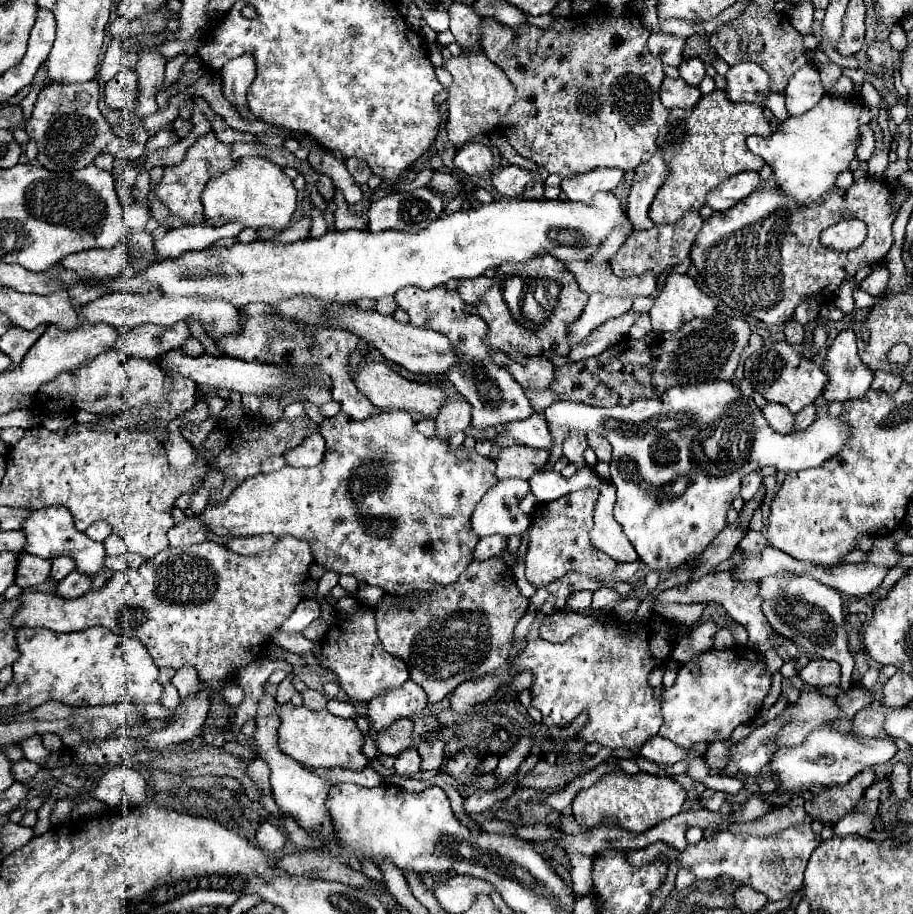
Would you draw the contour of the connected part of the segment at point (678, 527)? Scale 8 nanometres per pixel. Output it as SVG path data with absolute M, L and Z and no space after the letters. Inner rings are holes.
M715 380L697 386L669 388L655 400L637 400L629 406L599 408L581 402L553 402L549 410L541 412L549 422L549 432L557 450L551 454L551 462L557 462L563 454L563 440L567 434L587 436L591 432L605 436L613 446L611 482L617 488L617 502L613 516L621 524L625 536L637 550L639 558L651 570L673 570L685 564L689 558L701 554L707 544L727 526L725 516L731 502L739 496L741 480L765 466L773 466L779 472L805 470L821 466L827 458L833 458L849 436L847 424L837 416L819 416L813 426L801 432L777 434L771 430L753 398L745 398L731 382Z

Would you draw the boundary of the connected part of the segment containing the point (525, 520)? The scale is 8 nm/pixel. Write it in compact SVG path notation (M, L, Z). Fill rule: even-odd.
M501 480L493 486L477 504L471 514L473 532L483 538L491 534L501 536L521 536L531 520L519 510L521 498L529 492L529 482L525 480Z

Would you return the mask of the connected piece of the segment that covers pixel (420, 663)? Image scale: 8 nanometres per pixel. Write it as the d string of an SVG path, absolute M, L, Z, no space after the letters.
M493 558L473 560L457 582L435 588L423 604L381 602L375 620L385 650L407 664L409 678L427 692L427 700L433 704L441 702L459 684L505 666L513 628L525 612L527 598L517 590L509 566Z

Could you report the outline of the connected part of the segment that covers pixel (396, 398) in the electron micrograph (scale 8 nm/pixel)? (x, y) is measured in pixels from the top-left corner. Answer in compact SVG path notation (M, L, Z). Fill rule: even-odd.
M365 364L363 368L357 370L353 380L355 380L355 386L359 388L359 392L365 394L369 398L369 402L381 410L387 410L387 408L389 410L407 410L407 412L417 412L417 414L429 418L429 416L437 414L439 408L447 400L445 392L439 386L411 382L411 380L399 376L389 364Z

